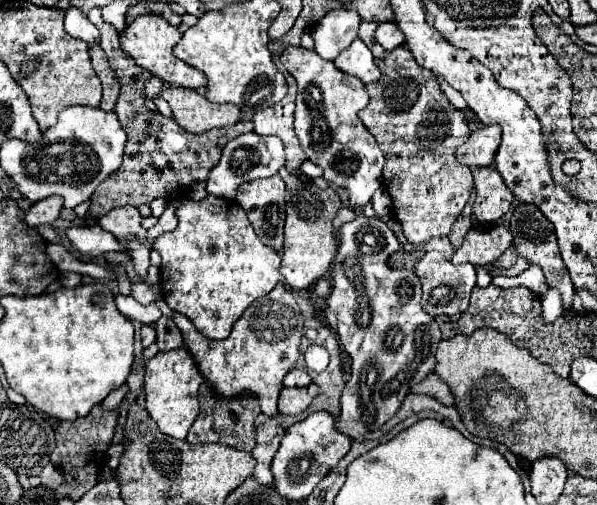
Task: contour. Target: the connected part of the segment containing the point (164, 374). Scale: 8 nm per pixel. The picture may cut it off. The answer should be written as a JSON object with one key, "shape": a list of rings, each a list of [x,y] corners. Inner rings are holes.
{"shape":[[[185,347],[171,349],[171,351],[159,351],[153,359],[147,361],[145,401],[147,401],[147,411],[153,417],[153,421],[159,425],[161,433],[177,437],[177,439],[187,437],[199,413],[197,389],[201,383],[203,383],[203,375]]]}

